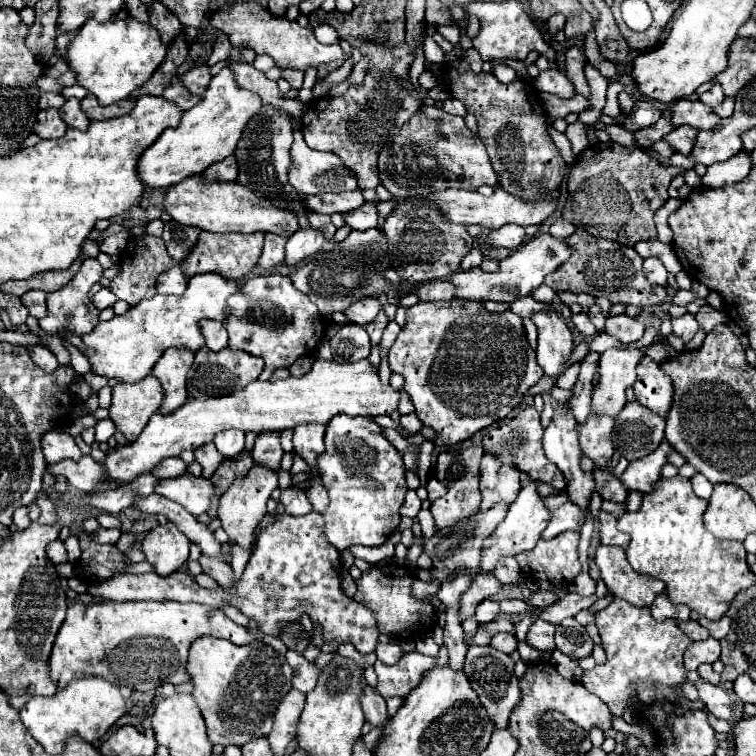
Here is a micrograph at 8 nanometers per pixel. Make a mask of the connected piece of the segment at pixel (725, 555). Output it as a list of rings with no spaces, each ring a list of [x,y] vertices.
[[[681,475],[671,479],[661,477],[655,483],[655,489],[643,495],[641,509],[625,513],[617,521],[617,529],[631,535],[627,561],[637,573],[661,579],[671,603],[683,603],[701,617],[717,621],[727,613],[737,591],[755,583],[755,575],[747,565],[743,543],[717,539],[705,529],[705,507],[707,501],[693,493],[689,479]]]

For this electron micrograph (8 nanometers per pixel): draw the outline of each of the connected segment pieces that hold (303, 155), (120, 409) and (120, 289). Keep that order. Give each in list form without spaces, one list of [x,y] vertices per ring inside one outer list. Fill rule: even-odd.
[[[295,129],[291,161],[293,163],[289,167],[289,183],[305,195],[357,189],[357,181],[343,165],[343,161],[335,153],[323,153],[307,147],[299,129]]]
[[[147,375],[145,379],[125,385],[119,383],[113,387],[113,401],[109,407],[109,417],[121,431],[127,441],[135,441],[149,417],[157,413],[163,399],[163,389],[157,377]]]
[[[141,235],[141,241],[133,243],[128,239],[126,248],[121,253],[119,259],[119,273],[117,277],[111,281],[109,289],[123,301],[127,301],[131,307],[137,305],[141,299],[151,299],[151,295],[155,295],[155,281],[163,271],[171,269],[177,265],[177,261],[172,259],[167,253],[165,242],[161,237],[153,235]],[[161,257],[161,259],[159,259]]]

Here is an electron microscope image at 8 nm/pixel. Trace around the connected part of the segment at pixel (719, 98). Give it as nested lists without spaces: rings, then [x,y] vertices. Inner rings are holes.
[[[715,83],[709,91],[705,91],[705,93],[701,95],[701,101],[703,101],[705,105],[709,105],[709,107],[717,107],[719,103],[723,103],[723,99],[725,99],[725,95],[723,95],[719,83]]]

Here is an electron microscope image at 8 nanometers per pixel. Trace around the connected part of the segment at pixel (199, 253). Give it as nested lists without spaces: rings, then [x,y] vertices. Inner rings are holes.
[[[201,231],[199,243],[195,243],[195,247],[187,255],[187,259],[183,259],[183,263],[181,263],[183,275],[193,277],[193,275],[199,275],[199,273],[217,273],[217,275],[221,275],[229,281],[239,281],[247,273],[251,273],[251,269],[257,265],[261,249],[263,249],[263,235],[265,233],[255,233],[255,235],[223,233],[223,235],[215,235],[215,233]]]

